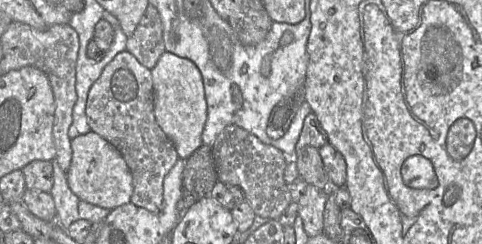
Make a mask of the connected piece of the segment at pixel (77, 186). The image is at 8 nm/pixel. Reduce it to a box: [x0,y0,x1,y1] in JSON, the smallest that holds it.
[67,131,133,210]

